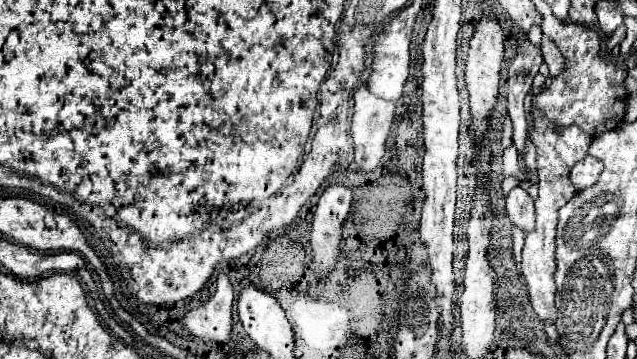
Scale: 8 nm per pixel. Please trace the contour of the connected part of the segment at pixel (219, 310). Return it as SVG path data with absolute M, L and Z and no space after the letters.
M219 274L216 283L214 295L200 307L186 311L180 323L192 337L199 337L205 342L228 343L234 325L232 321L234 295L226 274Z

